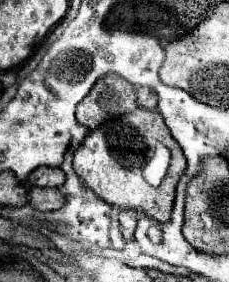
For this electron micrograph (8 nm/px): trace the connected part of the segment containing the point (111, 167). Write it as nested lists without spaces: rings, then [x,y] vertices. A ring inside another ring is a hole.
[[[134,109],[132,113],[120,115],[120,117],[112,117],[108,121],[104,121],[100,127],[92,129],[82,145],[74,151],[74,171],[78,173],[80,179],[84,179],[84,183],[106,203],[116,205],[120,209],[140,209],[154,217],[156,221],[166,223],[170,219],[170,211],[174,205],[174,189],[176,183],[180,179],[180,175],[186,169],[186,159],[184,153],[180,149],[180,145],[174,141],[174,137],[170,135],[168,127],[164,125],[164,119],[158,111],[150,111],[150,109]],[[152,141],[160,141],[164,143],[170,151],[172,151],[172,161],[166,173],[166,179],[162,181],[160,187],[152,187],[142,179],[142,159],[146,153],[146,147]]]

